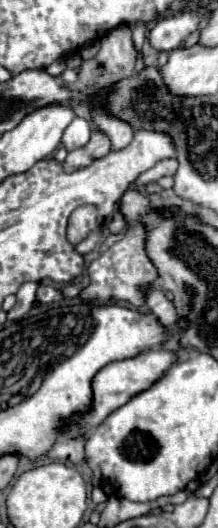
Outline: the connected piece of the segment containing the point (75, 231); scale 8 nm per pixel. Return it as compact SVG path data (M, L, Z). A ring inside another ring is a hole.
M82 206L82 208L76 208L70 216L70 222L68 222L68 240L72 244L78 244L82 242L94 228L98 226L96 222L96 208L94 206Z

